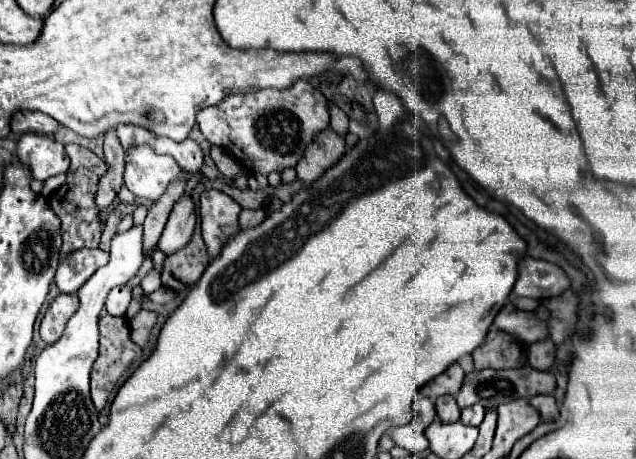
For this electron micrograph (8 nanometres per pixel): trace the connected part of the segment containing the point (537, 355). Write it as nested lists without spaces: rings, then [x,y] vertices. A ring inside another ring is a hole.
[[[551,339],[537,341],[537,343],[529,345],[529,349],[527,349],[527,363],[533,369],[549,371],[555,361],[555,351],[557,351],[557,345]]]

